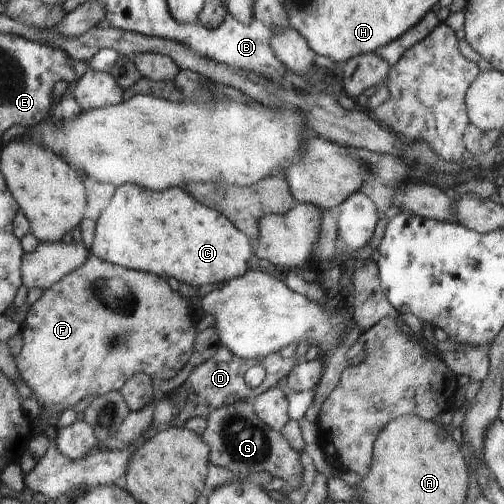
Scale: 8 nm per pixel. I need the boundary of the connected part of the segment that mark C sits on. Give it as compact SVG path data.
M125 183L116 189L114 198L96 221L94 244L89 254L118 267L154 272L158 276L168 278L172 276L179 283L203 286L228 282L246 274L248 258L252 258L252 248L246 236L244 232L237 230L224 214L220 214L216 209L206 208L181 187L158 192L147 190L138 184Z

